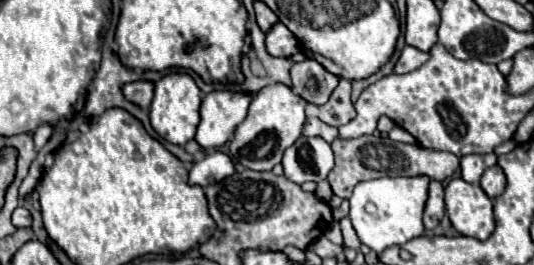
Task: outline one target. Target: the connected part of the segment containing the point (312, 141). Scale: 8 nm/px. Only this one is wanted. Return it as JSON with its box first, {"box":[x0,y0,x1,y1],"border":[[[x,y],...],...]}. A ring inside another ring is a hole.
{"box":[283,136,333,184],"border":[[[301,136],[291,148],[285,150],[283,168],[285,176],[295,184],[326,179],[333,168],[331,146],[323,138]]]}

